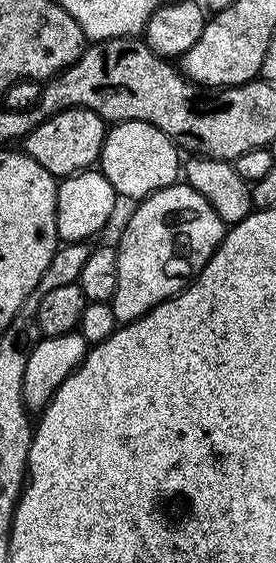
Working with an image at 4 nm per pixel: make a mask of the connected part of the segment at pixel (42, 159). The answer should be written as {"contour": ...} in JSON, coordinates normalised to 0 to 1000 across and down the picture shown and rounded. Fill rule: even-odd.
{"contour":[[[257,190],[134,222],[80,249],[76,261],[105,281],[127,282],[134,293],[159,297],[181,311],[239,314],[341,298],[355,291],[391,231],[380,213],[319,190]]]}

